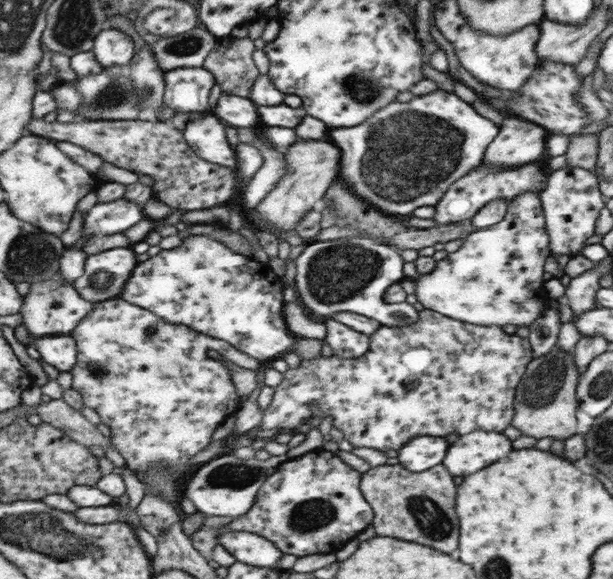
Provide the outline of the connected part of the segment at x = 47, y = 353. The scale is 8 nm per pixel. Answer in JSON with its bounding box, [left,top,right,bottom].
[34,335,78,372]

